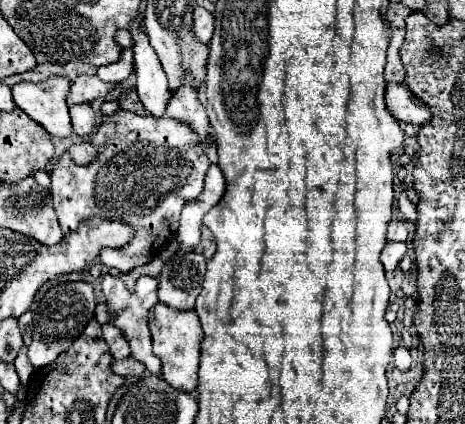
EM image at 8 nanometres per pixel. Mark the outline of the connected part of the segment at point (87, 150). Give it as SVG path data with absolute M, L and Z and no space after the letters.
M79 142L79 144L71 144L67 152L75 164L85 166L85 164L91 164L103 152L103 148L95 146L93 142Z

